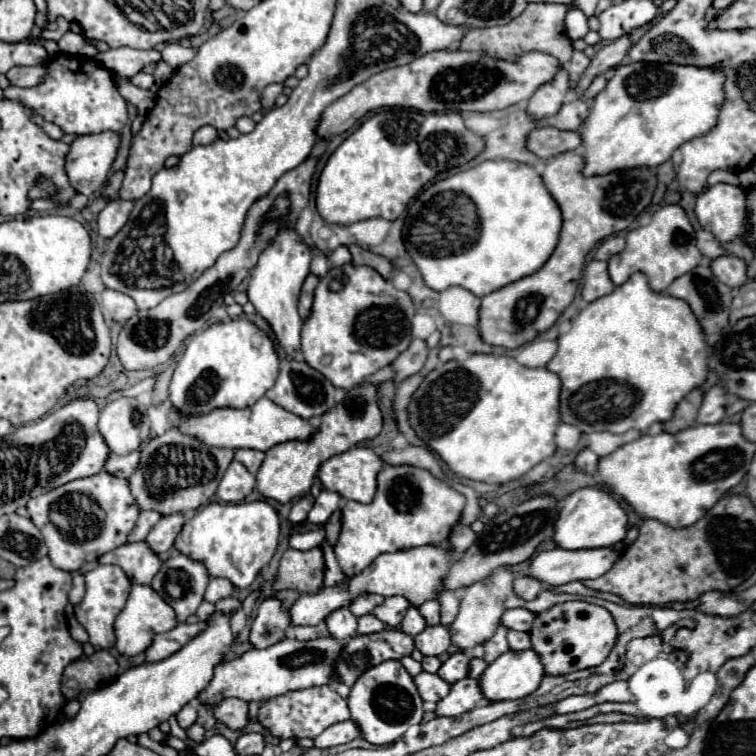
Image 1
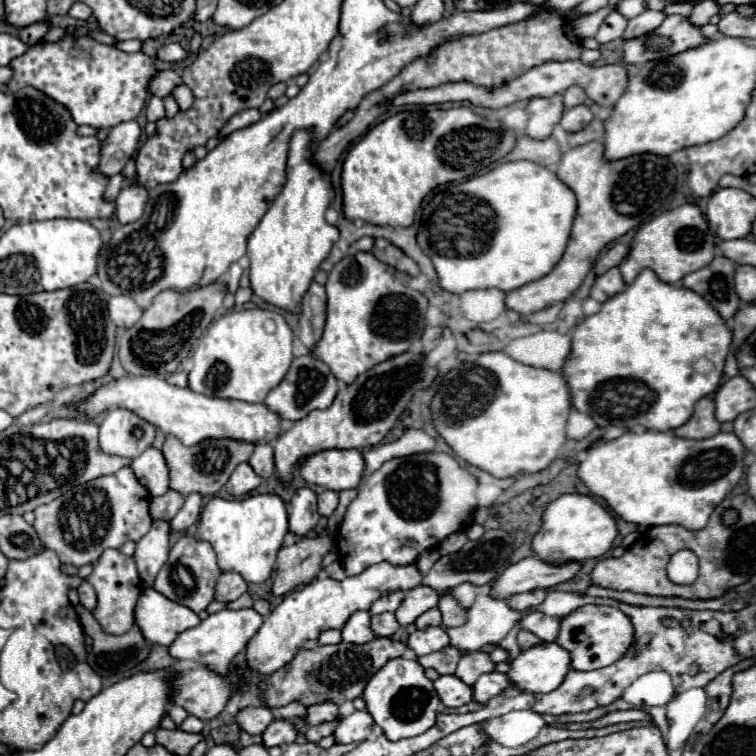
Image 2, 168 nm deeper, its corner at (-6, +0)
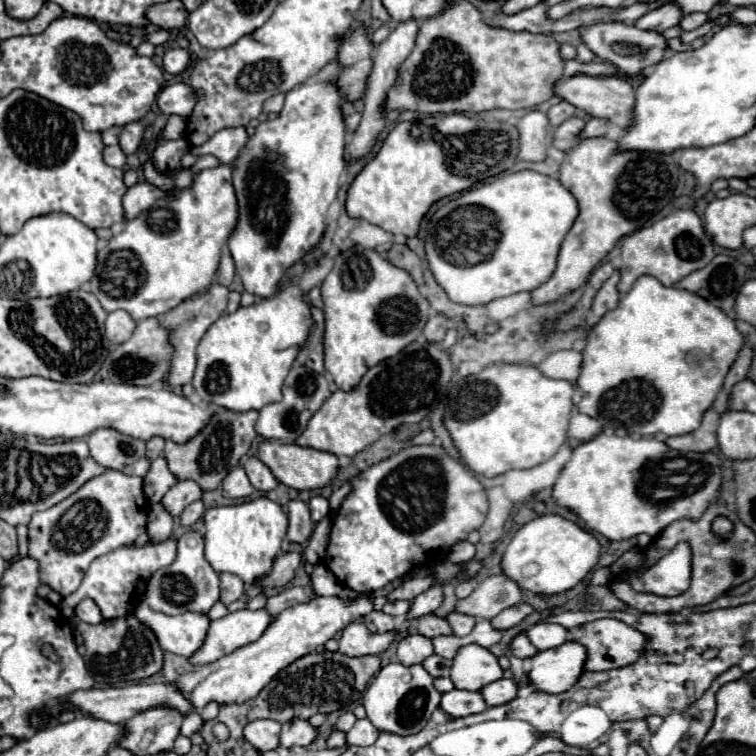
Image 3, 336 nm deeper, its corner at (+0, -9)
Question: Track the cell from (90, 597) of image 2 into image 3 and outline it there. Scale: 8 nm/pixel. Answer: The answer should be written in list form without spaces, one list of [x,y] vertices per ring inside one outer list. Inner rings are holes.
[[[83,599],[77,607],[75,607],[75,613],[77,613],[77,617],[81,619],[81,621],[85,621],[85,623],[101,623],[103,621],[103,617],[101,617],[101,611],[99,611],[99,607],[93,603],[93,599]]]

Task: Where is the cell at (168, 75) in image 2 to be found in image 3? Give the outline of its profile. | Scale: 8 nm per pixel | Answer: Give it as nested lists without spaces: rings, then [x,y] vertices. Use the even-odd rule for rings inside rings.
[[[173,83],[161,89],[157,95],[157,105],[165,115],[181,115],[189,117],[195,107],[193,89],[185,83]]]

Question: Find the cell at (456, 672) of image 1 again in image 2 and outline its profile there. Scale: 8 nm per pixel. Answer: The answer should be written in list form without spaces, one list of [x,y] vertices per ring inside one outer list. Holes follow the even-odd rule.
[[[465,652],[457,664],[457,672],[455,676],[461,678],[465,684],[473,686],[477,682],[477,678],[485,672],[493,672],[495,670],[495,662],[491,660],[491,656],[487,652]]]

